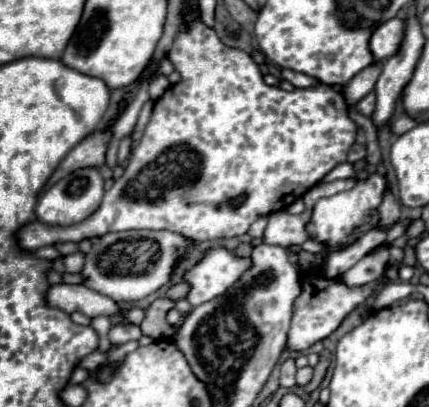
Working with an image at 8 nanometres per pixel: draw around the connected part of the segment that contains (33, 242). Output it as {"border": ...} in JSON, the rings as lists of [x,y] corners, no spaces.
{"border":[[[200,19],[190,23],[190,25],[180,25],[178,35],[174,39],[172,49],[168,51],[168,59],[172,61],[174,69],[182,75],[182,81],[178,85],[170,85],[166,89],[166,93],[156,101],[152,117],[146,125],[146,131],[142,135],[142,141],[138,143],[138,147],[134,149],[134,153],[128,159],[128,165],[124,169],[124,175],[112,185],[110,193],[106,191],[98,211],[94,215],[90,215],[86,221],[72,225],[72,227],[48,227],[40,221],[30,221],[26,225],[22,225],[16,233],[18,245],[22,249],[38,249],[38,247],[46,247],[46,245],[54,245],[56,241],[74,241],[78,243],[84,237],[102,237],[110,231],[126,231],[126,229],[168,229],[174,231],[178,235],[184,235],[188,239],[194,241],[210,241],[210,239],[222,239],[222,237],[236,237],[236,235],[244,235],[250,225],[260,217],[260,215],[270,215],[276,211],[286,209],[288,205],[292,205],[298,197],[302,197],[308,189],[312,189],[316,183],[320,183],[336,165],[346,163],[348,151],[354,143],[356,137],[356,123],[348,117],[348,109],[346,109],[346,101],[344,97],[330,85],[314,85],[308,89],[294,89],[294,91],[284,91],[280,87],[270,87],[264,83],[262,73],[258,69],[258,65],[252,61],[252,57],[246,51],[240,49],[232,49],[226,47],[218,35],[214,33],[214,29],[206,27]]]}

